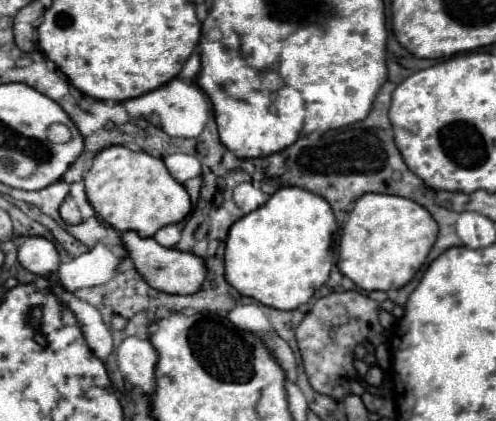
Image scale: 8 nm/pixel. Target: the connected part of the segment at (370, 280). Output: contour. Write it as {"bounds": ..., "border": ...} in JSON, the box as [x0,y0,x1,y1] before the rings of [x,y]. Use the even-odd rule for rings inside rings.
{"bounds":[337,194,437,290],"border":[[[365,194],[355,202],[341,230],[337,266],[361,290],[403,288],[425,262],[435,238],[437,222],[417,202],[389,194]]]}

